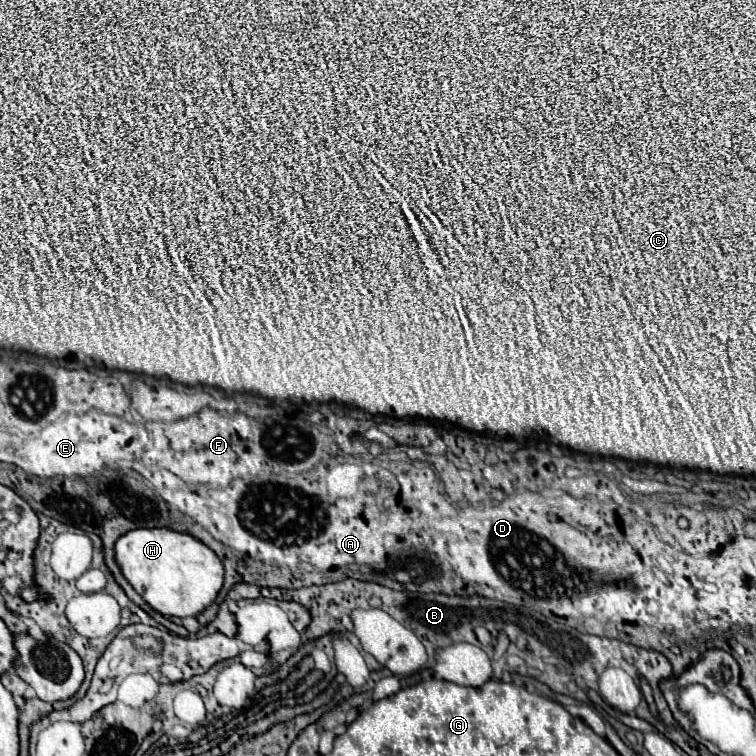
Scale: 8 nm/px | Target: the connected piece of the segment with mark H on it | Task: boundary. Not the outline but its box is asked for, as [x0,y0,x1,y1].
[114,528,224,616]

